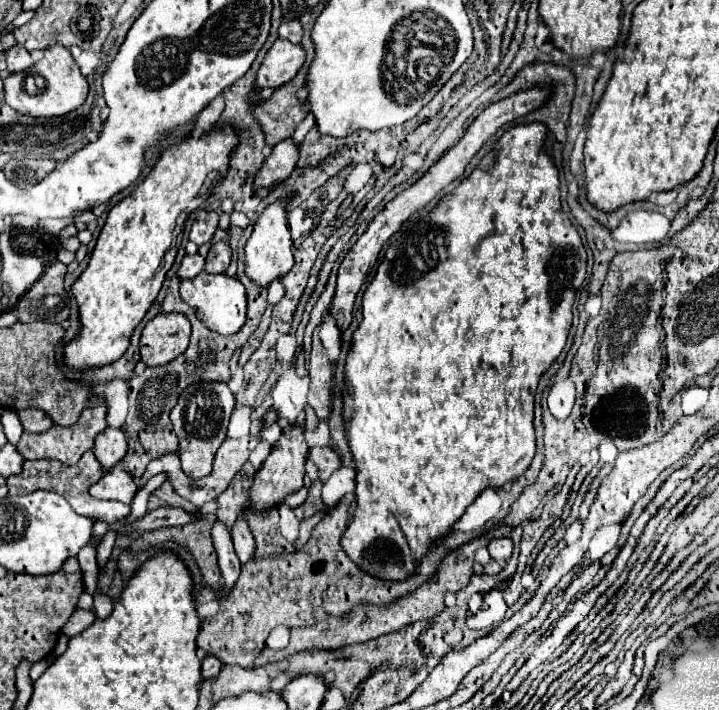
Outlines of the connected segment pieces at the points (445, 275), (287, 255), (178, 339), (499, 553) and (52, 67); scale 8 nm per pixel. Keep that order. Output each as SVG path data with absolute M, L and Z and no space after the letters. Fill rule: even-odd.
M543 123L517 125L509 129L497 149L483 159L473 173L463 179L457 189L421 215L409 225L409 229L389 243L383 261L377 267L373 281L363 293L363 319L353 333L351 349L345 361L345 385L343 391L343 429L347 443L355 461L357 471L357 507L353 519L343 533L341 547L347 557L367 575L383 581L405 581L413 575L419 561L429 553L429 549L453 531L453 525L461 519L465 509L477 499L477 495L491 487L499 489L505 483L519 479L531 465L535 455L535 429L533 429L533 401L541 375L551 367L565 347L567 333L573 319L573 301L577 289L585 279L587 253L579 239L577 229L571 225L567 215L561 211L559 203L559 173L553 161L543 153L547 129Z
M277 201L263 211L253 227L249 241L245 243L245 275L259 287L269 287L271 281L285 277L293 267L291 245L293 243L287 227L287 207L283 201Z
M181 313L153 317L141 333L141 363L157 367L179 357L189 345L191 325Z
M499 537L499 539L493 539L487 549L495 561L505 563L505 561L509 561L509 557L513 553L513 541L509 537Z
M53 45L49 49L45 49L45 55L39 63L35 63L29 71L21 71L21 73L13 73L5 79L5 101L19 113L23 115L31 115L31 117L57 117L57 115L65 115L77 107L83 105L83 101L87 99L89 93L89 83L87 77L81 75L79 65L75 63L75 59L71 57L69 49L63 45ZM27 77L33 79L43 79L41 83L41 93L25 93L25 81Z

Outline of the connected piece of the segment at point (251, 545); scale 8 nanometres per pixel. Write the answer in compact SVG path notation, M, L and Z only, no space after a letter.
M239 517L231 529L231 539L233 539L233 545L235 545L235 553L239 557L241 563L247 563L253 553L255 553L255 541L253 541L253 535L251 535L251 529L247 525L247 521L243 517Z

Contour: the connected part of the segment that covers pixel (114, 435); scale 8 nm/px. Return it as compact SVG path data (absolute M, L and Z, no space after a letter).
M107 427L107 431L97 435L93 453L103 467L113 467L115 463L119 463L127 453L127 435L125 435L125 431L115 429L115 427Z

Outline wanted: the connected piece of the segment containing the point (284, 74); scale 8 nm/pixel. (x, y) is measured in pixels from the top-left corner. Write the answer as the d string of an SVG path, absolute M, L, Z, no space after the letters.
M277 39L273 47L267 51L257 71L255 87L277 89L283 83L291 81L303 63L305 63L305 51L301 45L293 45L293 43Z

